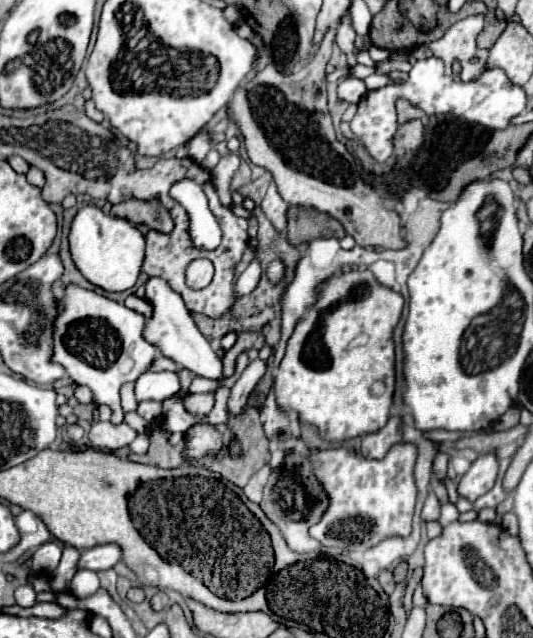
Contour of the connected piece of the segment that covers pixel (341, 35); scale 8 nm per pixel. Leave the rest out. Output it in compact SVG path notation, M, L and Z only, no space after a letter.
M344 17L344 19L342 19L342 25L340 25L338 31L336 31L336 43L338 43L340 51L344 51L344 53L348 55L348 63L350 63L350 65L356 65L356 59L354 59L354 55L352 55L354 39L356 39L356 33L354 33L354 29L352 29L352 25L350 25L350 19Z

